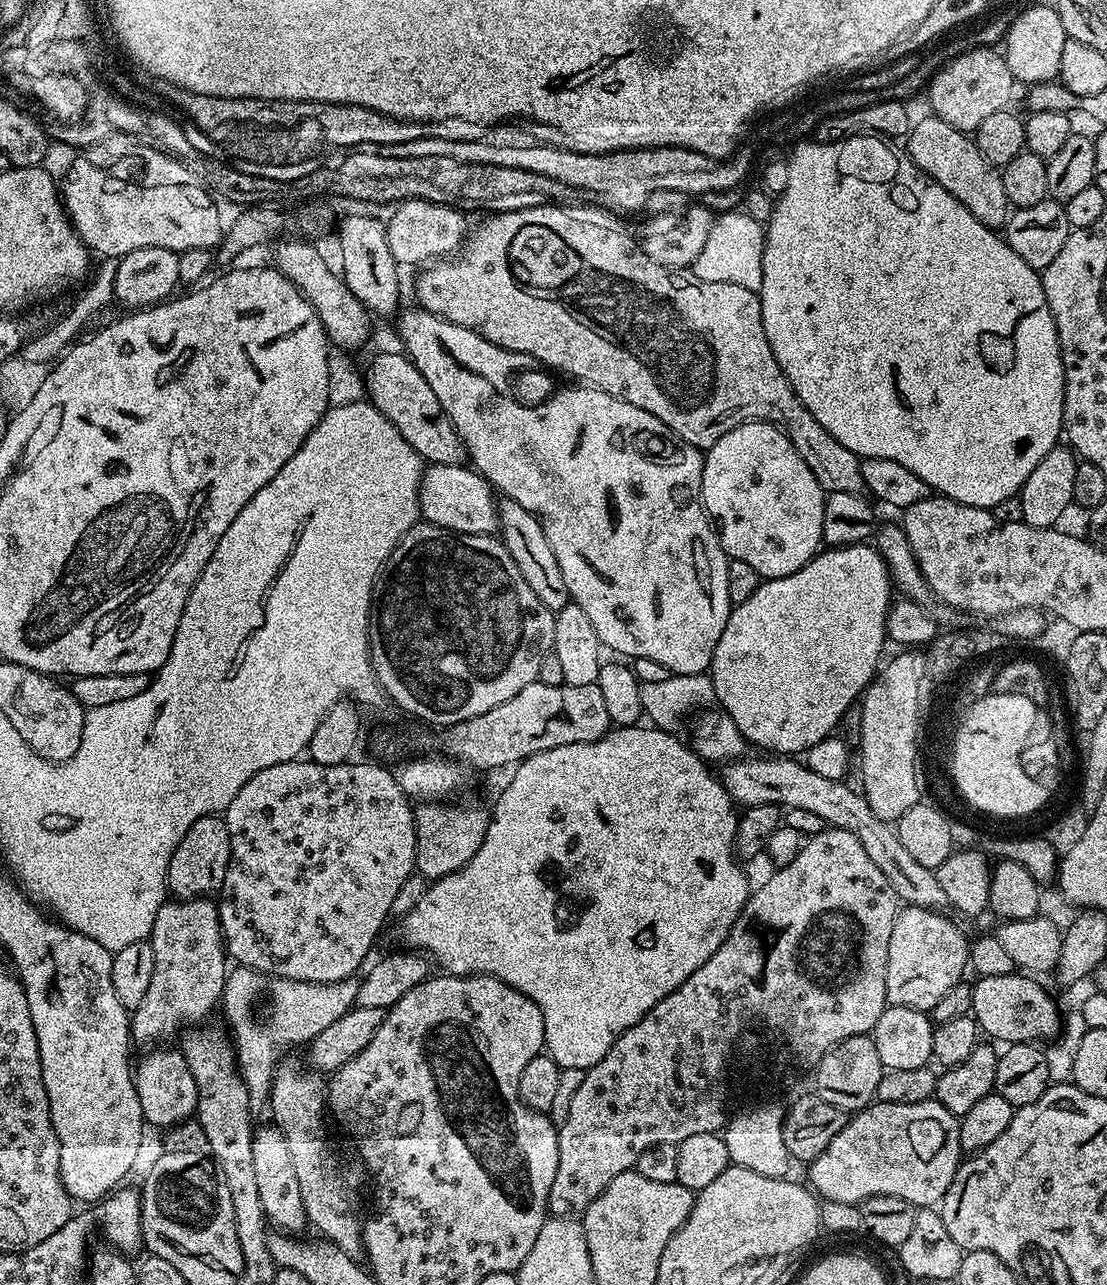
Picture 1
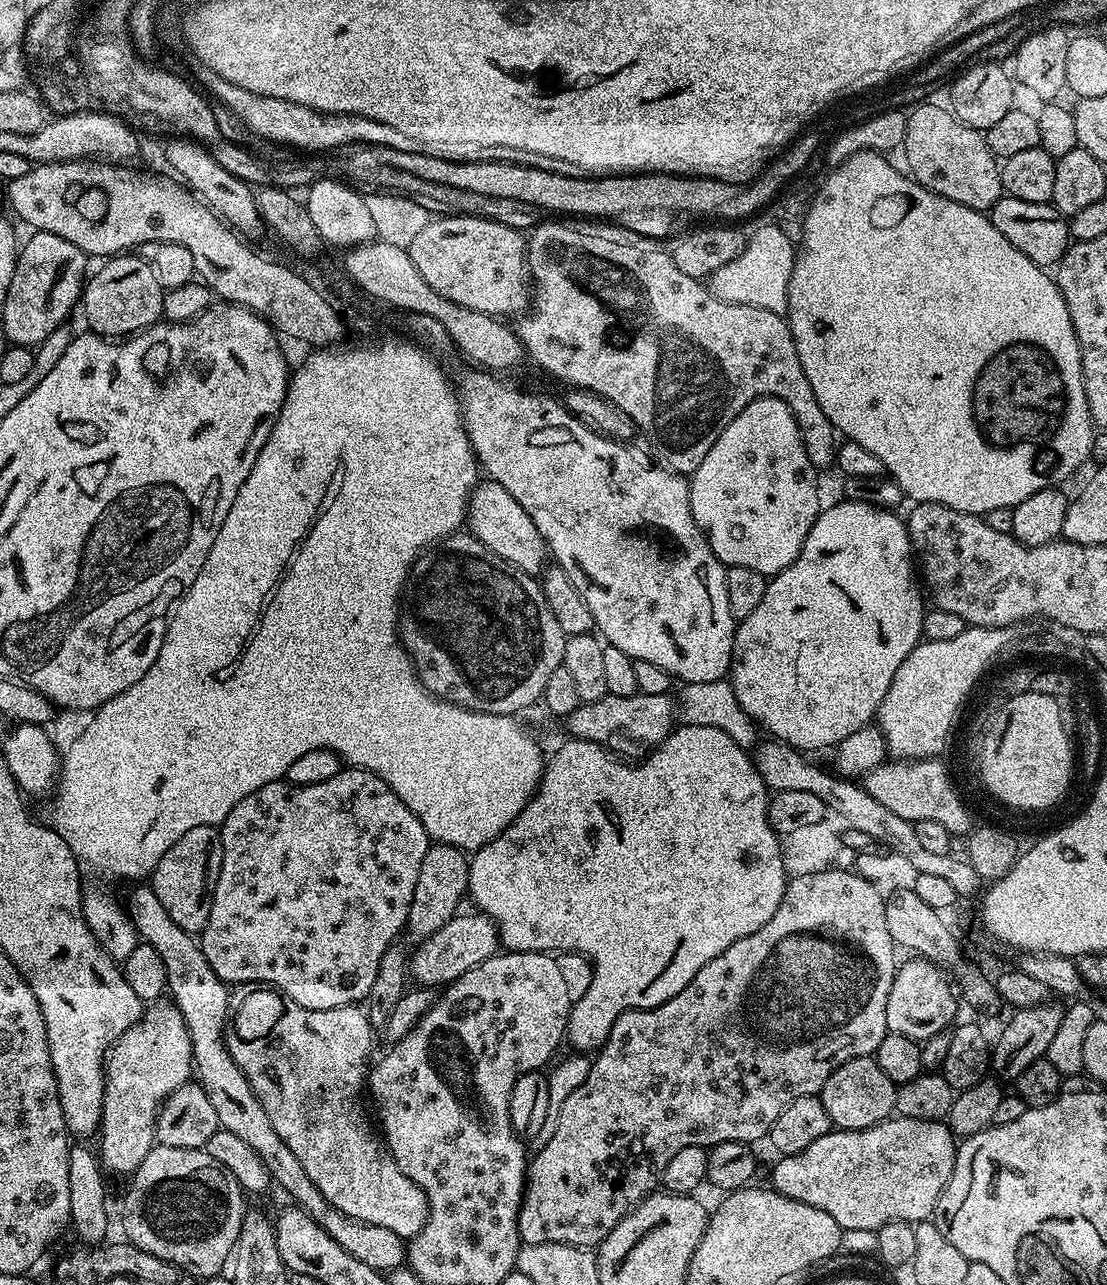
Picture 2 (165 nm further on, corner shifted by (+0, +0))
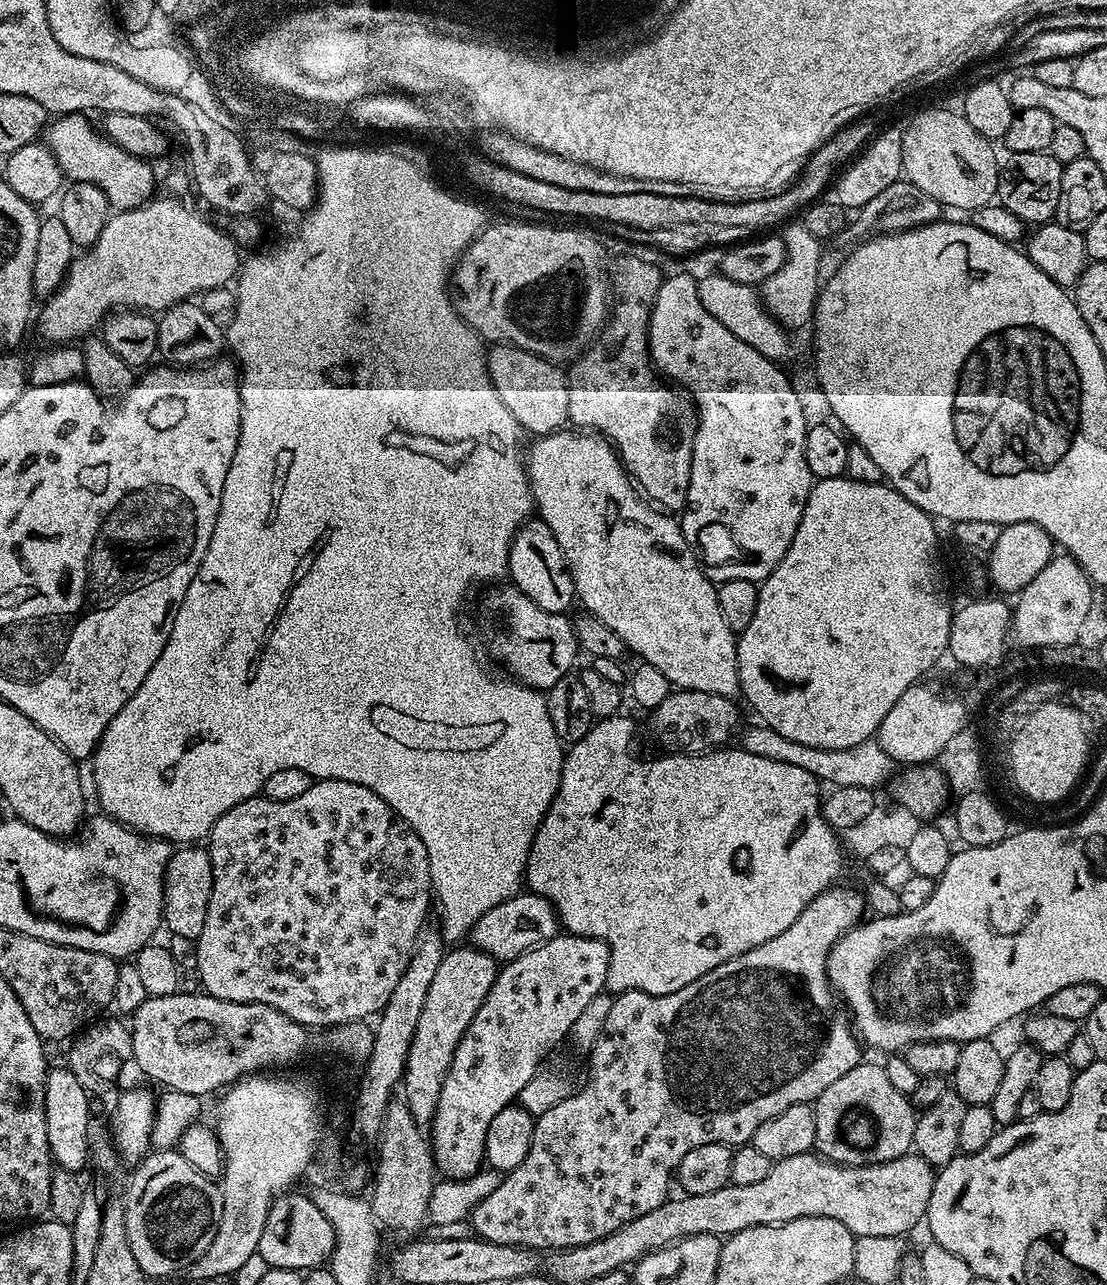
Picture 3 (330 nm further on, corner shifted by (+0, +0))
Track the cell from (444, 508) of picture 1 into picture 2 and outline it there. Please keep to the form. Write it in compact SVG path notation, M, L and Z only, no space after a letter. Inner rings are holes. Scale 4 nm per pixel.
M485 479L472 489L472 495L468 498L466 528L482 542L482 546L498 554L498 558L510 562L515 568L522 569L528 576L539 577L543 573L550 553L542 534L538 534L538 526L530 522L530 514L526 514L522 506L518 506L518 501L493 480Z

